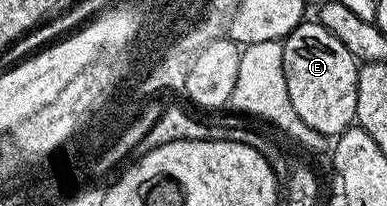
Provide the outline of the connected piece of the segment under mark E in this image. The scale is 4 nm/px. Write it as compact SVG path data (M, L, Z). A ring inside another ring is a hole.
M305 20L301 22L294 32L283 39L284 51L284 75L286 76L286 92L290 92L290 104L294 104L294 112L298 112L300 119L308 125L311 130L318 132L321 136L335 136L347 130L356 122L356 105L358 104L358 59L356 59L326 28L316 20Z

